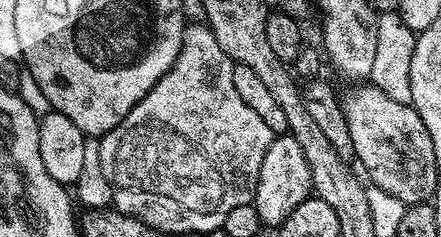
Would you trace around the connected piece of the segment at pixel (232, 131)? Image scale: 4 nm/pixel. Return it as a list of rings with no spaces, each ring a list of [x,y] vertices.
[[[185,26],[180,52],[174,65],[157,83],[126,113],[126,117],[114,129],[100,139],[102,173],[116,175],[124,187],[148,187],[148,191],[164,191],[172,199],[180,199],[184,207],[196,207],[196,211],[224,211],[238,209],[238,205],[252,203],[256,198],[256,186],[260,180],[262,157],[270,149],[273,133],[270,125],[238,97],[234,89],[234,64],[222,45],[214,37],[212,28]]]

